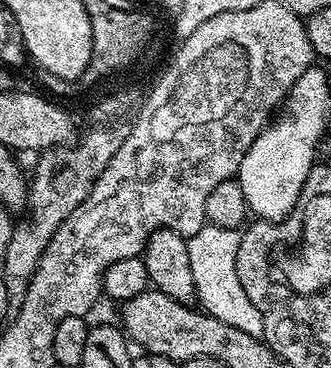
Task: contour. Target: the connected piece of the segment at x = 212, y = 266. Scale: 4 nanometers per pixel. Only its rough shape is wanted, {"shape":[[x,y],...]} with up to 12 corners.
{"shape":[[208,223],[187,241],[202,312],[262,338],[235,260],[243,235]]}

